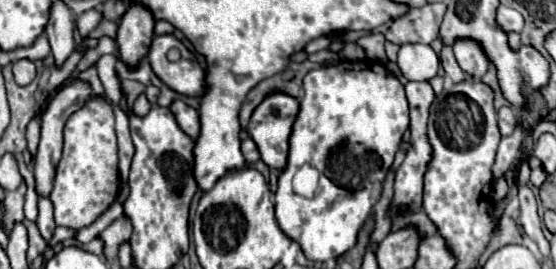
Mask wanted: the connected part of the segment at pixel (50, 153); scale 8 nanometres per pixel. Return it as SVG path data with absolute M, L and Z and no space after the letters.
M73 79L73 81L65 81L63 89L57 93L57 97L51 101L51 105L47 107L45 115L43 115L43 123L41 123L41 141L39 141L39 151L35 155L35 165L33 165L33 175L35 175L35 191L37 197L45 197L51 193L53 189L53 179L55 179L55 169L57 163L61 159L61 137L63 137L63 127L65 121L71 113L75 113L77 109L81 109L85 105L85 101L91 97L91 89L87 83L83 83L81 79Z

